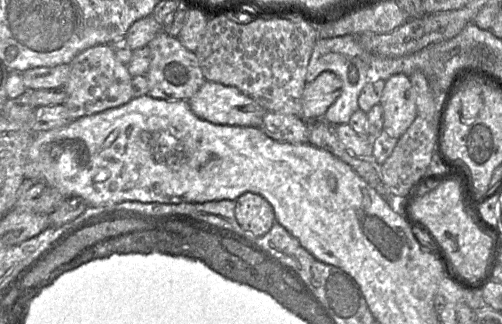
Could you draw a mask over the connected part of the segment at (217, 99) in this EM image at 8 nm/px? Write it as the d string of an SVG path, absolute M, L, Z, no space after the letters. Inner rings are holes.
M207 80L188 102L197 116L216 124L259 127L264 114L269 112L238 88Z

